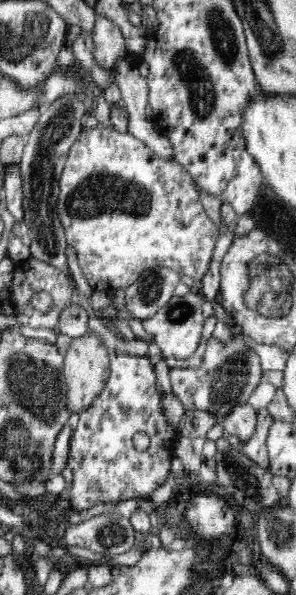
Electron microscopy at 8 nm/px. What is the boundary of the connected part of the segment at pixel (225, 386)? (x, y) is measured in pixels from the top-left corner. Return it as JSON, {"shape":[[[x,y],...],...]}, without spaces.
{"shape":[[[233,334],[227,344],[210,338],[199,367],[171,367],[168,375],[172,393],[181,400],[186,410],[204,410],[215,416],[217,424],[221,424],[237,404],[248,403],[253,389],[263,379],[262,371],[256,351],[243,342],[241,334]]]}

